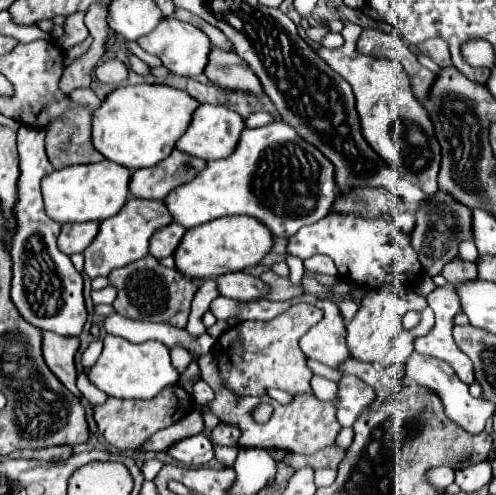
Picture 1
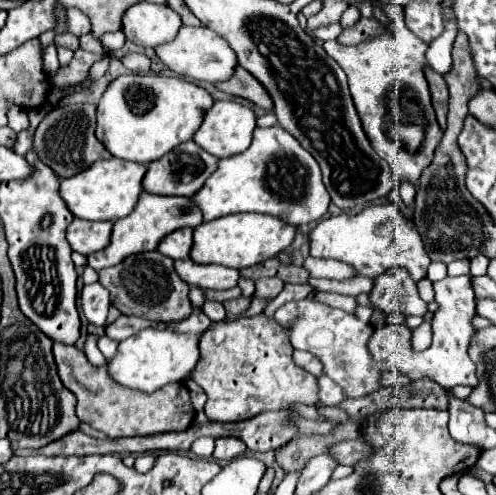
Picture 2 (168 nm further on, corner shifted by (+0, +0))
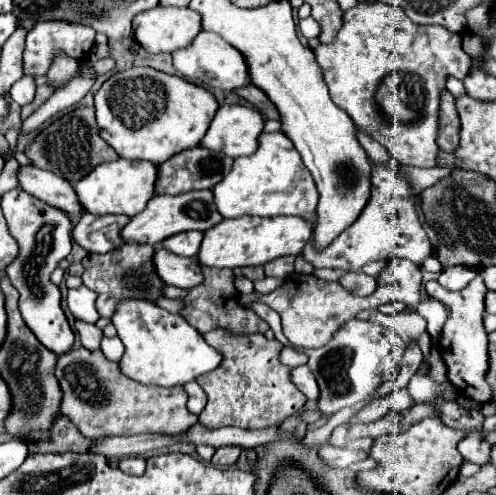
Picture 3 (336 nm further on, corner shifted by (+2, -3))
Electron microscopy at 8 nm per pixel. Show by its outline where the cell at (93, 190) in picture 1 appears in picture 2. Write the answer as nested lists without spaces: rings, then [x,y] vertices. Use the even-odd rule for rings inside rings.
[[[121,158],[99,160],[91,168],[65,178],[61,182],[61,196],[67,202],[67,208],[75,214],[75,218],[83,220],[117,220],[131,214],[141,192],[143,192],[143,176],[145,166],[139,162],[127,162]]]

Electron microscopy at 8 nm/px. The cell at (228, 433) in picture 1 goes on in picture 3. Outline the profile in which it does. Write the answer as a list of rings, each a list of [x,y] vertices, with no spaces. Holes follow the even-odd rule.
[[[219,447],[211,459],[213,465],[221,465],[221,467],[227,467],[227,465],[233,465],[239,455],[241,455],[241,447]]]

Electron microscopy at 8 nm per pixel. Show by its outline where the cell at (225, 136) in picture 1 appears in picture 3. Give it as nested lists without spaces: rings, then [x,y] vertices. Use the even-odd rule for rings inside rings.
[[[221,105],[209,131],[201,139],[201,145],[235,159],[251,155],[257,149],[257,137],[261,131],[263,117],[259,111],[245,105]]]

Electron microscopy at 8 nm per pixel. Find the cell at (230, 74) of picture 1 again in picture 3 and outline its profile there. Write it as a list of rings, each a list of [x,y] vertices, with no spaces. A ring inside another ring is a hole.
[[[247,85],[247,87],[239,87],[237,91],[233,91],[235,95],[243,97],[245,101],[249,101],[253,107],[257,107],[267,119],[279,119],[279,111],[275,109],[275,105],[269,101],[269,97],[255,85]],[[273,107],[273,111],[271,111]]]

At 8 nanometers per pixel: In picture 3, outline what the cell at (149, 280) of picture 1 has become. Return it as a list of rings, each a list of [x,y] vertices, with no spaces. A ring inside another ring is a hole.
[[[123,243],[119,249],[109,251],[105,255],[87,255],[81,263],[85,267],[83,285],[93,289],[97,297],[97,311],[101,317],[111,319],[113,311],[117,311],[117,303],[121,299],[149,299],[157,303],[163,297],[163,279],[157,275],[153,267],[153,245],[139,245],[139,243]]]

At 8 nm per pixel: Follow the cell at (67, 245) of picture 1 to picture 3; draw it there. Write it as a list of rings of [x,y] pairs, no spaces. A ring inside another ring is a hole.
[[[83,213],[73,229],[73,241],[87,253],[107,253],[121,245],[121,229],[127,225],[127,215],[91,215]]]

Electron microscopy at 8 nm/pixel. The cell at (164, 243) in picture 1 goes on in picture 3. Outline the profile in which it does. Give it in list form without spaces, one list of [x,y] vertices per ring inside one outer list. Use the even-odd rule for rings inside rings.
[[[185,231],[185,233],[177,233],[177,235],[171,235],[169,239],[165,239],[161,245],[175,253],[175,255],[183,255],[183,253],[189,253],[187,257],[195,257],[199,247],[201,247],[201,239],[203,239],[203,233],[201,231]]]

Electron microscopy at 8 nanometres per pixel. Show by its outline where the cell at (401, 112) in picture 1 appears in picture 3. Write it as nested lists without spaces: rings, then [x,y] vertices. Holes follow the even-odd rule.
[[[381,1],[377,3],[357,3],[351,11],[343,13],[343,27],[337,33],[337,39],[329,45],[317,45],[315,47],[317,63],[323,67],[325,81],[329,85],[331,99],[349,113],[349,117],[355,121],[355,125],[371,135],[375,141],[379,141],[399,163],[413,165],[413,167],[435,167],[435,155],[437,155],[437,111],[439,111],[439,93],[445,89],[445,77],[453,75],[457,79],[465,79],[469,71],[473,69],[473,61],[469,55],[465,55],[461,47],[461,35],[451,33],[445,27],[437,25],[415,25],[401,7],[385,5]],[[391,73],[399,73],[401,85],[399,85],[399,99],[403,105],[411,111],[409,121],[397,121],[391,117],[385,107],[375,99],[377,91],[385,83],[385,79]]]

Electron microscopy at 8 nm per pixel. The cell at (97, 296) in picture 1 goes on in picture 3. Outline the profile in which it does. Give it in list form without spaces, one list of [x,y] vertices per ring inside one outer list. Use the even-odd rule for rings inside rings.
[[[81,285],[79,289],[69,289],[67,295],[67,305],[75,319],[81,319],[85,323],[97,323],[99,311],[95,307],[97,297],[89,287]]]

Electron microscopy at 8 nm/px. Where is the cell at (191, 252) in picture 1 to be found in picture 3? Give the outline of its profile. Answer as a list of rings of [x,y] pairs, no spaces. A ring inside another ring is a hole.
[[[243,216],[223,219],[221,223],[217,223],[217,227],[209,227],[209,231],[203,233],[203,243],[197,259],[201,265],[220,269],[249,267],[249,263],[265,265],[283,255],[301,255],[309,239],[311,225],[301,217]]]

